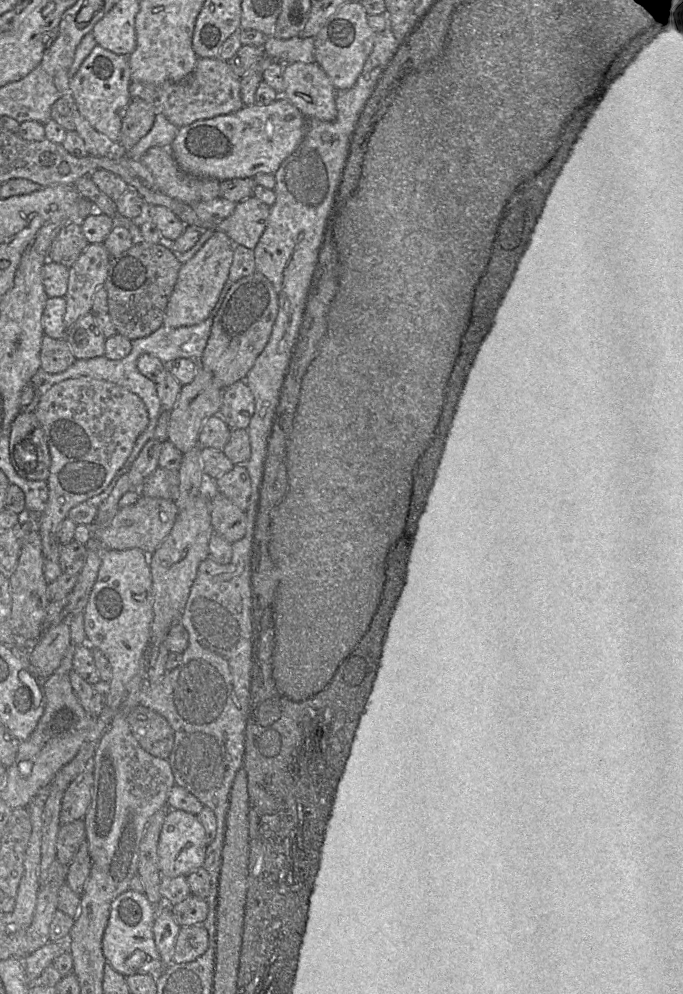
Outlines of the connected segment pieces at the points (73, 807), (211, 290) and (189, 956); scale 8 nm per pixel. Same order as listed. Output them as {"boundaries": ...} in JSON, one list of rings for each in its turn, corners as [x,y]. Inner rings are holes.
{"boundaries":[[[[92,769],[80,773],[67,787],[60,812],[60,825],[82,820],[91,804],[94,776]]],[[[216,230],[202,248],[183,263],[167,305],[163,325],[191,326],[208,318],[228,280],[235,245],[226,233]]],[[[203,925],[181,927],[172,956],[172,963],[187,963],[203,955],[208,949],[208,933]]]]}

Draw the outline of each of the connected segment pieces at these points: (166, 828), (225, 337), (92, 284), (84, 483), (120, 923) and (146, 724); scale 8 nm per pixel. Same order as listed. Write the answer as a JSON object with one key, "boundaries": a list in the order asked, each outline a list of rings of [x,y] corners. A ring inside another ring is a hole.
{"boundaries":[[[[168,810],[158,844],[158,860],[162,877],[187,876],[203,867],[207,848],[207,836],[198,815],[181,810]]],[[[258,271],[232,284],[218,311],[200,367],[209,371],[222,389],[245,381],[255,360],[265,348],[279,309],[278,295],[269,279]]],[[[89,243],[86,249],[69,268],[68,288],[65,294],[66,312],[64,323],[68,329],[82,315],[92,311],[93,297],[96,290],[104,285],[110,255],[103,243]]],[[[78,377],[53,385],[41,395],[34,413],[43,428],[51,456],[48,500],[38,517],[42,554],[45,560],[59,562],[60,524],[72,508],[108,487],[146,429],[148,412],[143,401],[124,387],[91,377]]],[[[129,889],[113,901],[102,938],[102,950],[107,963],[124,977],[134,974],[158,975],[164,970],[154,941],[154,920],[155,907],[144,893]]],[[[137,705],[126,714],[126,719],[143,750],[159,759],[169,758],[174,746],[174,731],[163,716]]]]}

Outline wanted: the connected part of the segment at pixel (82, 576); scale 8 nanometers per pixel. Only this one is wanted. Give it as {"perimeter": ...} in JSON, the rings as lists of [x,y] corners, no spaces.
{"perimeter":[[[92,538],[88,544],[85,565],[78,574],[77,583],[72,590],[73,601],[69,605],[70,617],[75,613],[83,612],[87,605],[93,586],[97,580],[103,550],[107,549],[102,549]]]}

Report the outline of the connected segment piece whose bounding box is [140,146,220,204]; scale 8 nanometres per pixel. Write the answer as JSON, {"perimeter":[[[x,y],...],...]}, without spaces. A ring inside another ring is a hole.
{"perimeter":[[[151,147],[140,160],[152,173],[157,190],[172,199],[194,204],[219,197],[219,180],[184,172],[167,147]]]}

